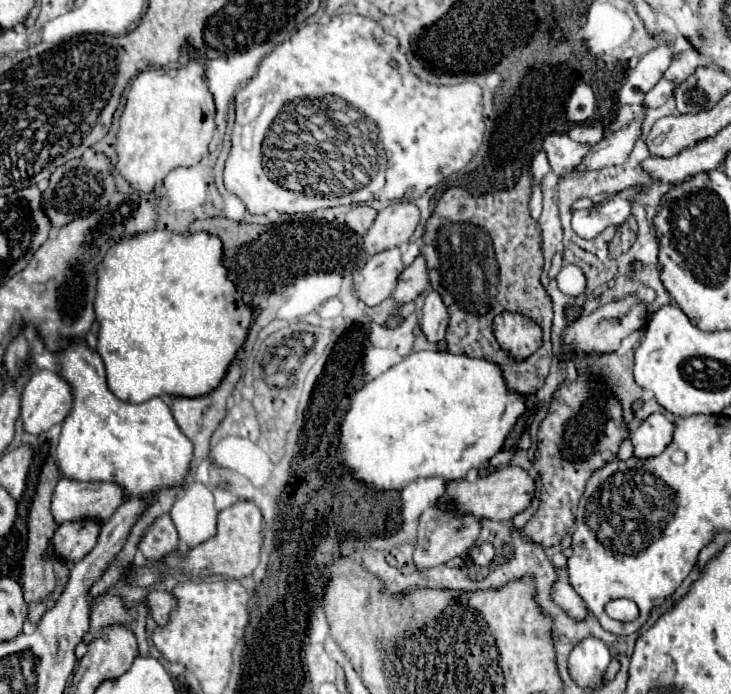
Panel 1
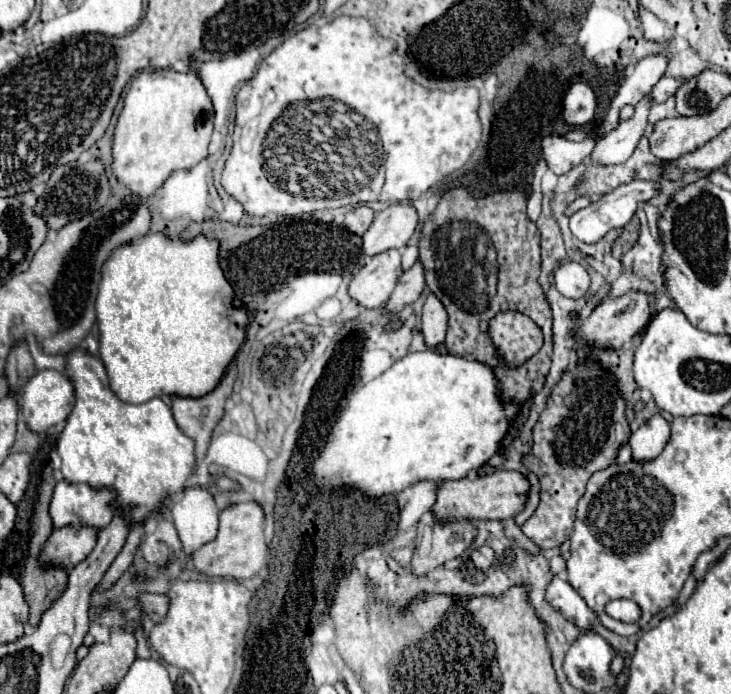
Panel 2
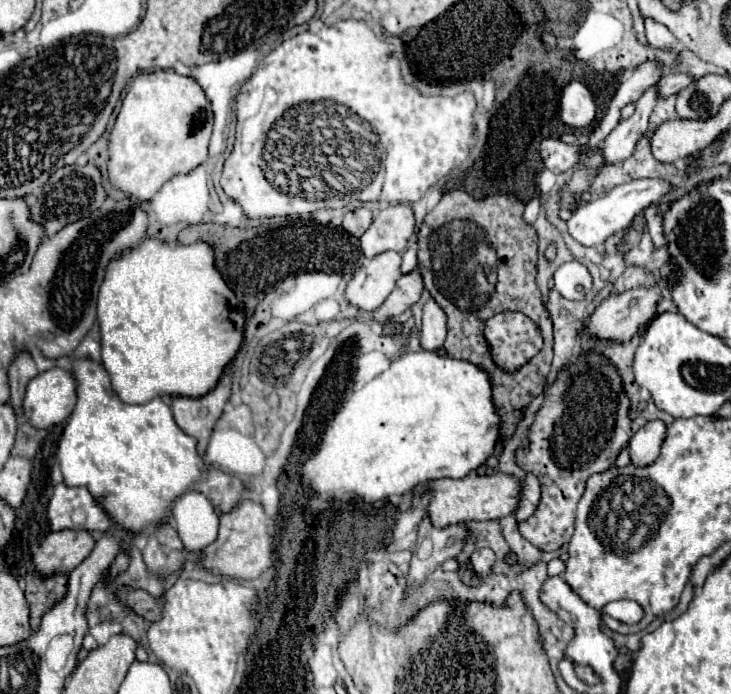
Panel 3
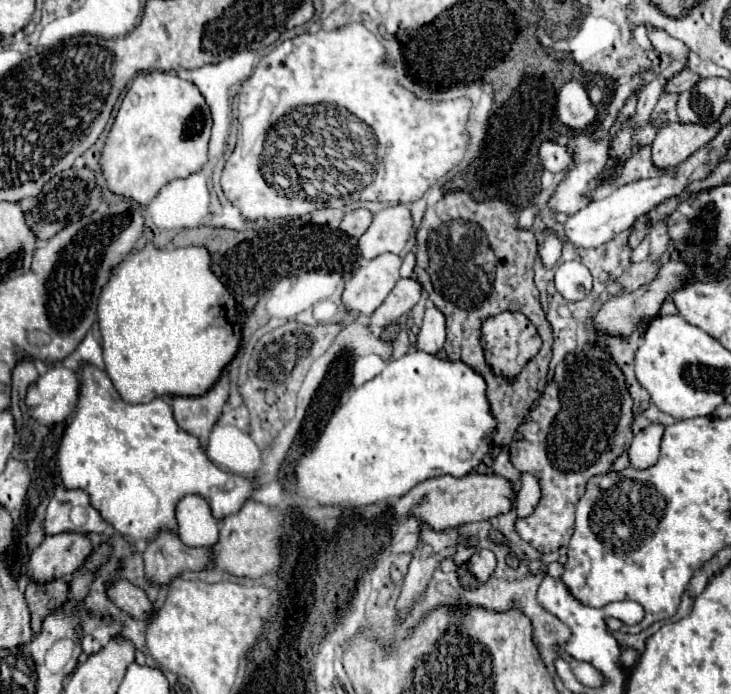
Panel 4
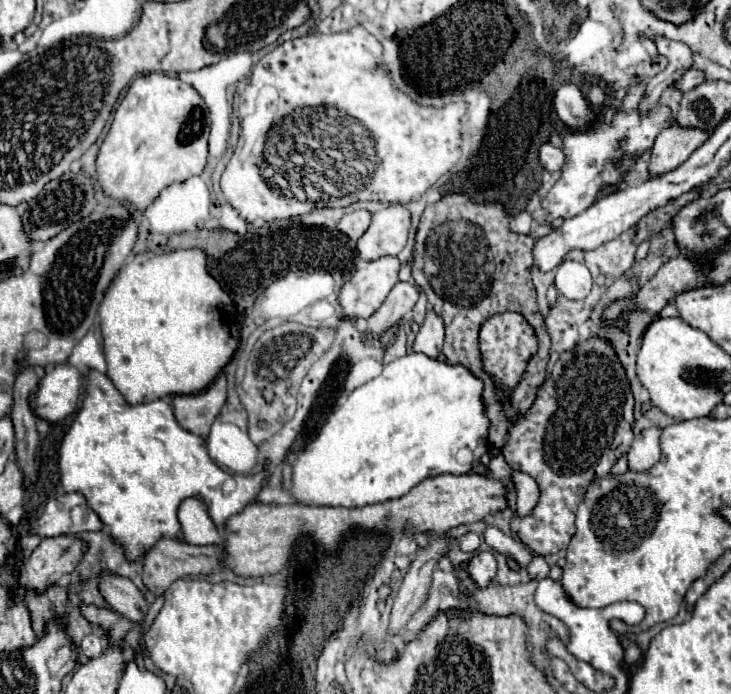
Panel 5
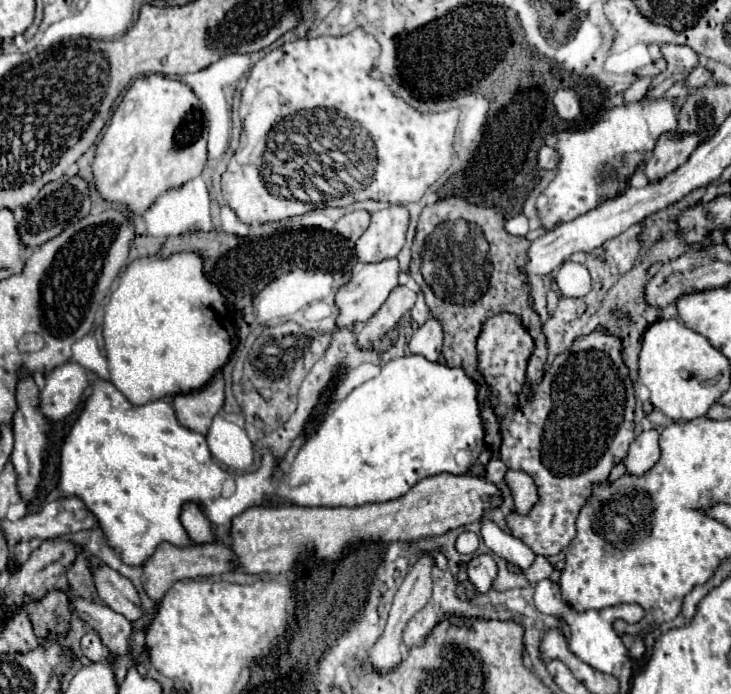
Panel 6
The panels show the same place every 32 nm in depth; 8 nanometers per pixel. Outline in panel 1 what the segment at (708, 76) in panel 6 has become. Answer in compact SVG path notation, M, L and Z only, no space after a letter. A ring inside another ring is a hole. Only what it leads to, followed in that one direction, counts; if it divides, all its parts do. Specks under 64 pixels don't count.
M660 80L660 82L646 94L644 104L648 104L648 108L658 108L658 106L662 106L662 104L674 94L674 88L676 88L676 84L674 84L672 80Z

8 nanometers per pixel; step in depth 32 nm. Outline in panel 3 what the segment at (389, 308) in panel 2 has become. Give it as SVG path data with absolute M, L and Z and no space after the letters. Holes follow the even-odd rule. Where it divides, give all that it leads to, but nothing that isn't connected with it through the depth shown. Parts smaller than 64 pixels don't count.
M412 270L410 274L402 276L396 282L396 288L392 290L392 294L386 298L386 302L378 310L374 310L374 314L372 314L374 322L384 324L384 322L400 316L404 310L412 308L420 300L422 290L424 290L424 284L420 280L418 270Z

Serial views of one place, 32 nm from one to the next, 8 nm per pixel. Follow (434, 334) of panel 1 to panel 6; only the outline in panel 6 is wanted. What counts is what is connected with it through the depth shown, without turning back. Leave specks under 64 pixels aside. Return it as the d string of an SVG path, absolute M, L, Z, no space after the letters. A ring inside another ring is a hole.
M428 318L428 322L414 332L414 336L408 342L408 348L412 354L420 354L430 362L436 362L442 352L442 328L438 320Z

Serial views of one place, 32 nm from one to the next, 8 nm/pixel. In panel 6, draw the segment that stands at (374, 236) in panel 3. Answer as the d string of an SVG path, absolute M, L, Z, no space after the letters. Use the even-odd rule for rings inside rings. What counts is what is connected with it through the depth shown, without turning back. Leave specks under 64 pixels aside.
M388 206L372 214L368 230L356 242L360 262L382 262L396 258L406 242L408 210L404 206Z

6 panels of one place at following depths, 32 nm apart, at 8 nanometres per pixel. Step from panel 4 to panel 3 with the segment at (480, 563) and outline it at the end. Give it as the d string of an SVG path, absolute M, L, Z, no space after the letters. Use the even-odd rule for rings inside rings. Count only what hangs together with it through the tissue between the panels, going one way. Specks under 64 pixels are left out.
M482 548L482 550L476 550L476 552L472 554L470 562L472 562L474 572L476 572L480 578L486 578L486 576L490 574L496 558L494 558L494 552L492 552L490 548Z

